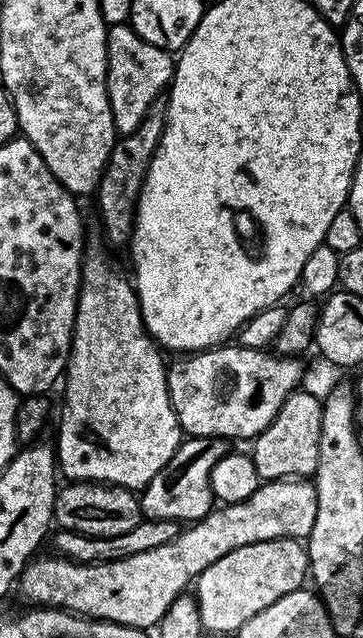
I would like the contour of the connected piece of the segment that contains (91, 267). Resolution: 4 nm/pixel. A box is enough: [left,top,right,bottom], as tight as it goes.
[53,234,185,490]

